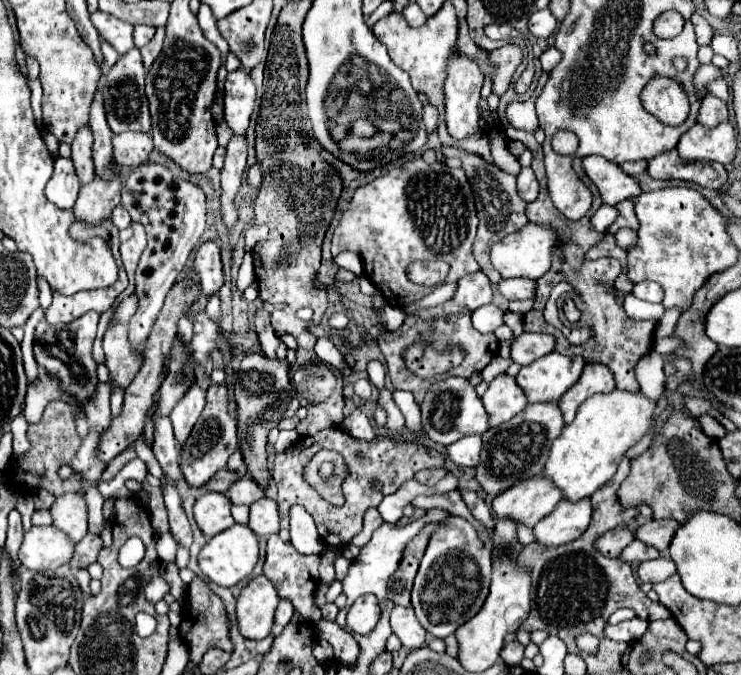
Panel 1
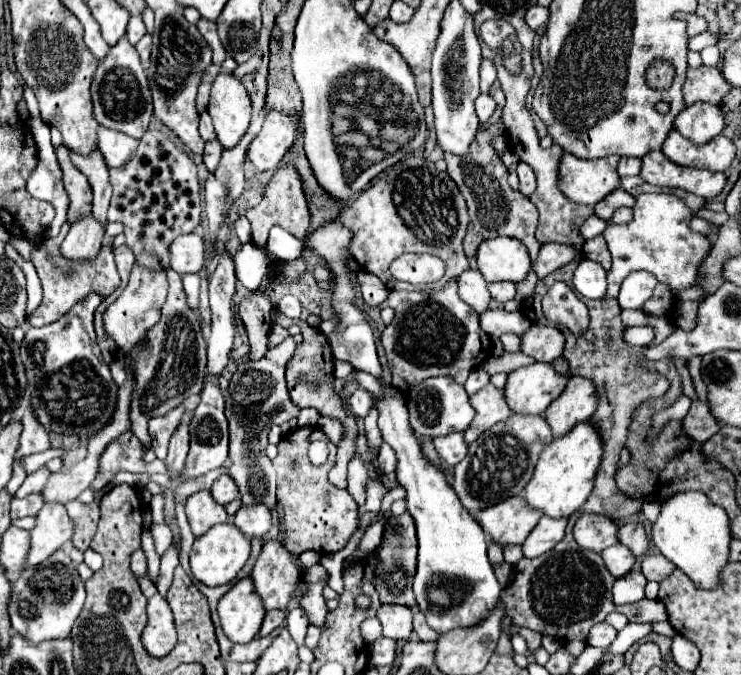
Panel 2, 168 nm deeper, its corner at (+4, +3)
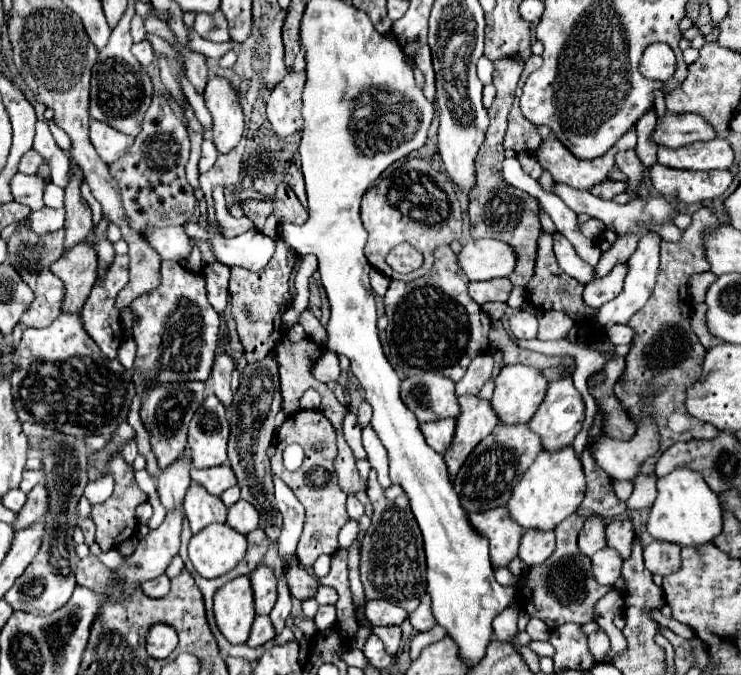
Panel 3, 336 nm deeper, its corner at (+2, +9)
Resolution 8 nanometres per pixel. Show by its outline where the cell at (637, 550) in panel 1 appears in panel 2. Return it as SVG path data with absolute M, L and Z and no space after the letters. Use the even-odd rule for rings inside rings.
M613 544L609 546L603 554L601 554L603 562L605 562L605 568L609 570L609 574L613 574L615 578L621 578L625 576L633 564L635 564L635 556L623 546L623 544Z

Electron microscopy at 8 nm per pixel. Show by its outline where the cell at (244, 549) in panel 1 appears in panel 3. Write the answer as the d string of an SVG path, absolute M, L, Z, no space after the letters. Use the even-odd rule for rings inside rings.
M211 524L193 534L189 560L203 578L219 578L233 570L247 552L247 538L227 524Z

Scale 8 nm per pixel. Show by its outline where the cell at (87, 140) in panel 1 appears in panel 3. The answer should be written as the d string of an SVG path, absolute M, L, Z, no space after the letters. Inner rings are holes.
M75 164L69 168L69 184L65 188L65 248L71 248L77 242L85 240L93 228L91 208L81 198L81 182L83 172Z

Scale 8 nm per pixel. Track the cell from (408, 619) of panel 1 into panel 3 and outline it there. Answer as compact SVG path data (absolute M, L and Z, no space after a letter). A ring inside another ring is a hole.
M371 600L365 606L365 616L373 626L401 626L407 618L407 612L387 600Z

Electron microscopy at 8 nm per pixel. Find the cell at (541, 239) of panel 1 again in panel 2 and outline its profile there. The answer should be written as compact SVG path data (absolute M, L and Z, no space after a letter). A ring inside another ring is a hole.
M497 236L477 248L477 268L485 282L521 282L531 268L531 260L523 242Z

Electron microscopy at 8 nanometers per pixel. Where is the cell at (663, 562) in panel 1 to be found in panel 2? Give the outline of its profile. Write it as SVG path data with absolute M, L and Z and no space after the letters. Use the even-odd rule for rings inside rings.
M649 552L643 558L643 574L647 580L655 580L661 582L665 580L671 572L675 570L675 566L659 552Z

